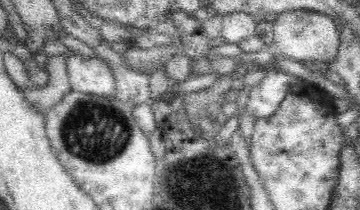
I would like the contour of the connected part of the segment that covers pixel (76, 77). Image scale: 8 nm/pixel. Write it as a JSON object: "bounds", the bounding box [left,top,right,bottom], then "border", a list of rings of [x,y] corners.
{"bounds":[63,53,116,96],"border":[[[63,53],[71,87],[98,96],[116,96],[114,75],[108,63],[100,57],[86,58],[80,53]]]}

